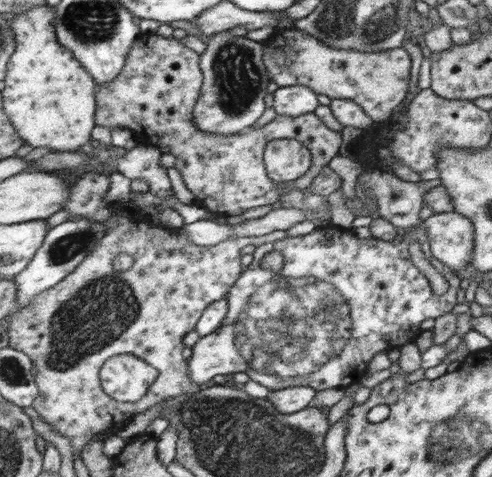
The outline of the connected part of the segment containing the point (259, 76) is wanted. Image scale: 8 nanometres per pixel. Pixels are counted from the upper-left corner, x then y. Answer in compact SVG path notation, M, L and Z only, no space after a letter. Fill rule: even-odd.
M214 33L205 42L205 49L199 54L199 70L204 76L201 94L193 108L193 116L197 122L197 129L210 135L221 135L226 137L243 132L250 128L264 112L264 98L269 96L272 88L266 76L266 69L261 59L263 43L246 39L243 36L234 36L230 33Z

